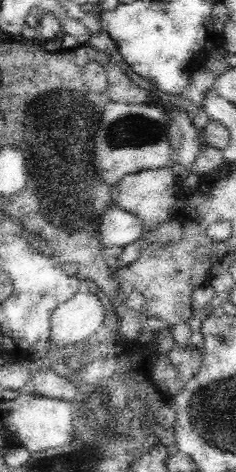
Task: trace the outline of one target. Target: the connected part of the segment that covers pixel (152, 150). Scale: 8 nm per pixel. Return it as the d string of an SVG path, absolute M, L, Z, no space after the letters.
M112 101L105 105L101 127L95 135L95 171L110 187L127 175L170 166L173 158L169 139L169 112L163 107L129 105Z

